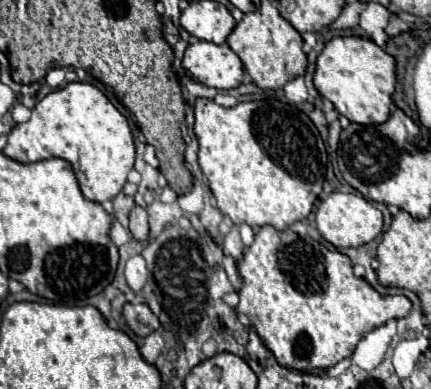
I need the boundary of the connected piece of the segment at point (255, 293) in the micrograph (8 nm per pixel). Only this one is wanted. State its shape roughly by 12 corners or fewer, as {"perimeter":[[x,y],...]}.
{"perimeter":[[258,228],[236,312],[284,368],[328,368],[408,315],[348,256]]}

